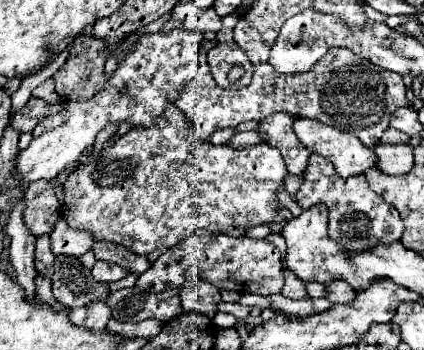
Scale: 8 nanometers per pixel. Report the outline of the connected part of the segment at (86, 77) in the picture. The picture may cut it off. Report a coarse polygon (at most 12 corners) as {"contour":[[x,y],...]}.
{"contour":[[74,39],[56,93],[90,99],[106,85],[108,43]]}

